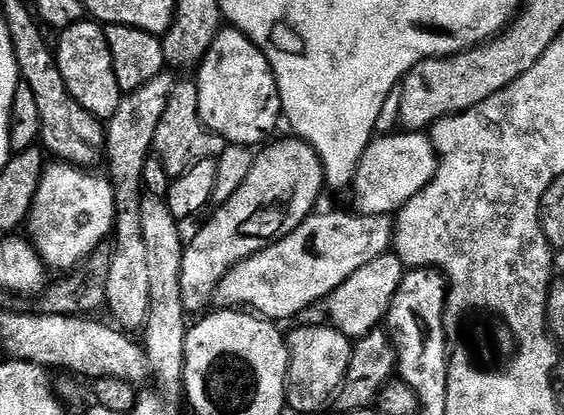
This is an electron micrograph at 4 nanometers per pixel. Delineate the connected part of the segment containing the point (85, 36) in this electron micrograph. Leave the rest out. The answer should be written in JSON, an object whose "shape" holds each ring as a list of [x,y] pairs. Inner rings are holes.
{"shape":[[[97,21],[74,23],[61,32],[56,43],[58,72],[64,77],[64,85],[68,85],[68,93],[88,113],[97,119],[109,121],[120,105],[123,92],[116,81],[116,73],[112,69],[112,53],[108,49],[108,41],[103,24]]]}

